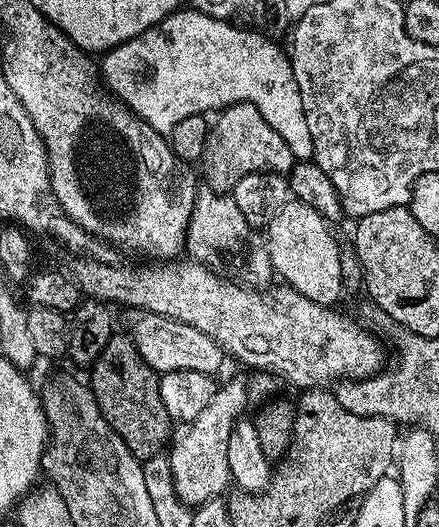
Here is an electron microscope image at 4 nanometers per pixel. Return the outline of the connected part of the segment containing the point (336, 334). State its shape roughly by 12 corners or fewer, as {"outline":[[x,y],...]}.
{"outline":[[78,259],[87,298],[204,331],[298,391],[373,377],[369,328],[193,259]]}

